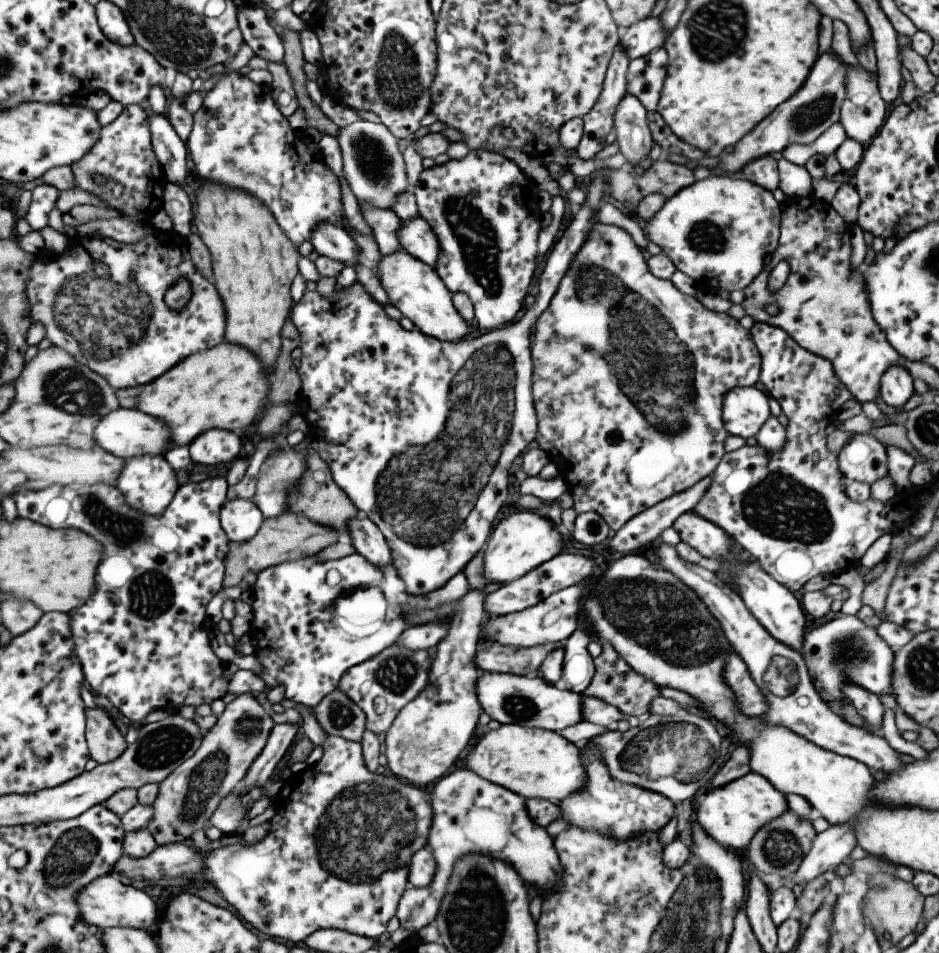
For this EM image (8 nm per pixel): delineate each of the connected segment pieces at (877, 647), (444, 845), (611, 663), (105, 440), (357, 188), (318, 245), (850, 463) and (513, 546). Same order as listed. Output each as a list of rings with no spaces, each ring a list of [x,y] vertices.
[[[845,615],[814,628],[804,634],[801,655],[804,658],[812,684],[829,707],[848,699],[842,692],[842,684],[858,684],[862,690],[874,695],[893,694],[892,670],[894,670],[894,650],[878,636],[872,628],[857,618]]]
[[[454,770],[436,782],[430,798],[434,818],[428,834],[428,846],[436,860],[434,880],[426,888],[409,886],[398,904],[396,918],[404,930],[417,932],[434,922],[440,902],[446,893],[446,884],[458,858],[466,854],[486,854],[494,860],[510,864],[524,882],[552,890],[562,884],[560,860],[552,838],[544,828],[536,826],[528,816],[526,799],[514,792],[480,778],[472,770]]]
[[[602,640],[602,654],[594,659],[595,674],[592,682],[583,696],[592,696],[598,698],[611,706],[614,706],[624,716],[636,716],[640,719],[650,715],[650,706],[654,698],[661,695],[662,688],[654,684],[654,680],[644,678],[642,674],[634,672],[634,668],[630,668],[626,664],[626,660],[622,660],[622,656],[618,656],[618,652],[614,650],[614,646],[608,640]]]
[[[124,409],[108,412],[94,428],[94,442],[99,448],[110,452],[113,456],[130,459],[132,456],[144,456],[144,454],[166,454],[170,446],[170,428],[154,418],[148,416],[138,409]]]
[[[362,119],[340,128],[336,140],[338,140],[342,154],[344,178],[347,179],[360,207],[368,204],[380,210],[392,210],[392,200],[398,194],[410,190],[406,164],[404,164],[398,139],[383,123],[375,124]]]
[[[318,224],[316,232],[310,236],[309,242],[314,246],[315,255],[326,256],[330,260],[338,260],[345,266],[354,266],[356,256],[360,252],[356,240],[345,228],[334,224]]]
[[[868,433],[853,434],[837,456],[838,467],[847,481],[871,486],[889,476],[886,447]]]
[[[516,507],[515,511],[508,518],[504,518],[493,530],[484,548],[482,570],[484,570],[486,582],[506,585],[563,553],[562,532],[563,530],[558,528],[545,512]]]

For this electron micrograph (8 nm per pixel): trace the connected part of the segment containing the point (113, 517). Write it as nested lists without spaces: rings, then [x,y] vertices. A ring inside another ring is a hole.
[[[208,478],[204,482],[189,482],[184,485],[180,485],[172,502],[168,504],[165,512],[162,512],[160,516],[150,516],[150,514],[141,514],[138,510],[130,508],[124,499],[120,490],[110,484],[97,483],[94,485],[83,485],[82,487],[74,486],[61,486],[54,484],[46,489],[42,490],[26,490],[26,488],[18,488],[14,492],[14,502],[17,503],[19,518],[26,518],[33,522],[38,522],[43,526],[52,529],[66,529],[66,528],[78,528],[78,530],[84,530],[88,532],[88,536],[94,536],[102,546],[104,546],[104,558],[100,560],[100,565],[97,567],[96,576],[94,576],[94,592],[92,596],[86,600],[86,604],[79,608],[70,610],[70,632],[72,632],[72,642],[74,642],[74,655],[76,656],[80,666],[82,666],[82,672],[85,679],[85,683],[91,692],[98,696],[102,695],[107,698],[114,709],[119,713],[121,712],[125,718],[135,722],[140,722],[150,714],[150,712],[156,709],[166,709],[170,712],[177,712],[184,706],[193,706],[194,708],[202,704],[211,704],[218,698],[223,698],[227,693],[243,694],[254,693],[257,695],[263,695],[267,691],[266,682],[260,678],[260,676],[250,670],[238,670],[230,680],[224,678],[223,671],[226,669],[226,664],[218,659],[215,652],[212,650],[212,644],[209,637],[210,632],[204,628],[204,620],[206,620],[206,605],[212,600],[212,598],[220,594],[223,588],[223,579],[226,564],[226,553],[229,550],[229,539],[224,533],[219,518],[220,508],[222,504],[227,500],[227,490],[229,484],[226,478]],[[156,526],[162,526],[162,528],[176,528],[178,530],[178,544],[176,544],[176,550],[172,554],[164,554],[160,548],[154,548],[152,542],[150,542],[150,536],[154,532]]]

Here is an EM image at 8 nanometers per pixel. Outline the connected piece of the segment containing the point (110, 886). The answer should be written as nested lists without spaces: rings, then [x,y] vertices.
[[[106,874],[92,880],[82,892],[78,892],[76,904],[80,914],[84,916],[87,924],[97,928],[124,927],[154,931],[160,922],[162,912],[158,912],[158,905],[143,890],[137,890],[131,885],[124,885],[115,874]]]

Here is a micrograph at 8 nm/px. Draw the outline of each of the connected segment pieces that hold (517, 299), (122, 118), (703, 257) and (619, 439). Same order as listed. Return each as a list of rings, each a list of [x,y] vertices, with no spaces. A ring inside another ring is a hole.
[[[479,149],[471,150],[460,160],[450,159],[442,165],[423,169],[412,189],[420,217],[430,224],[440,244],[436,273],[450,292],[464,292],[472,300],[478,333],[512,324],[524,307],[536,271],[537,243],[541,232],[541,213],[537,202],[530,200],[529,187],[532,185],[518,164],[500,153]]]
[[[146,103],[143,105],[126,106],[122,114],[120,114],[114,122],[102,127],[100,138],[98,138],[98,142],[90,148],[90,152],[86,152],[82,160],[74,162],[74,164],[69,167],[74,174],[74,178],[76,178],[76,182],[74,182],[76,188],[90,192],[90,194],[96,194],[96,196],[100,198],[100,202],[106,204],[107,208],[118,210],[120,215],[125,218],[131,218],[136,222],[147,221],[148,217],[154,215],[156,210],[162,206],[162,188],[167,183],[165,174],[160,169],[161,165],[158,163],[152,147],[148,109]],[[95,174],[106,178],[104,186],[94,182],[93,175]]]
[[[712,175],[668,198],[664,206],[646,220],[644,234],[666,252],[678,271],[690,276],[697,285],[730,294],[736,290],[744,291],[764,270],[778,247],[780,226],[780,203],[776,202],[772,191],[746,179]]]
[[[598,221],[586,236],[586,244],[572,258],[566,276],[560,280],[560,286],[550,302],[550,306],[538,316],[534,324],[531,358],[533,362],[532,395],[534,409],[538,418],[536,432],[541,449],[547,452],[556,466],[558,475],[566,482],[566,492],[572,495],[572,508],[577,514],[596,512],[616,532],[634,516],[641,514],[654,504],[684,492],[708,478],[718,467],[725,456],[724,446],[729,433],[722,420],[724,398],[734,388],[750,388],[760,385],[761,357],[750,330],[746,330],[727,313],[708,310],[695,297],[686,296],[673,286],[670,280],[662,280],[652,276],[648,270],[644,254],[631,235],[618,226],[609,226]]]

